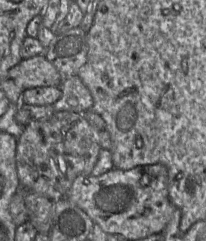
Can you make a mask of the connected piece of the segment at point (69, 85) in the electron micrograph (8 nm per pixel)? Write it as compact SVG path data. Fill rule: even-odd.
M79 76L63 78L59 87L61 97L52 104L55 111L83 113L92 109L92 95Z

